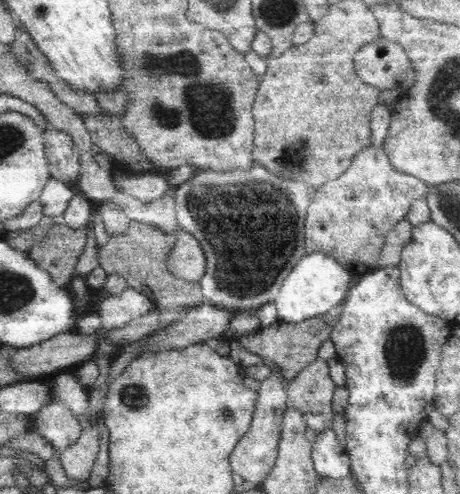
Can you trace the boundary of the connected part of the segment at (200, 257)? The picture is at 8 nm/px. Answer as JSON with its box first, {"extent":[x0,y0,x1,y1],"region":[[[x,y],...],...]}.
{"extent":[167,228,206,282],"region":[[[182,228],[176,231],[176,246],[167,256],[167,269],[176,280],[199,282],[206,270],[204,249]]]}

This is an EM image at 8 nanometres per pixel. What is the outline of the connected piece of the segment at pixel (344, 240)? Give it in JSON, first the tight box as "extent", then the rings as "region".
{"extent":[305,147,430,274],"region":[[[366,147],[362,149],[360,152],[357,152],[352,159],[352,164],[350,164],[350,168],[340,176],[340,178],[336,178],[336,180],[332,180],[332,182],[326,182],[322,186],[319,186],[316,190],[312,192],[310,206],[307,210],[306,220],[305,220],[305,244],[306,244],[306,255],[312,254],[314,252],[323,252],[327,255],[330,255],[344,268],[347,268],[352,274],[354,273],[368,273],[378,269],[377,260],[380,258],[380,253],[382,248],[384,248],[384,242],[386,240],[386,236],[390,230],[398,224],[404,218],[407,218],[407,214],[410,210],[410,207],[416,200],[425,200],[426,194],[430,192],[429,184],[419,180],[418,178],[412,177],[408,174],[404,174],[402,172],[396,171],[392,169],[392,164],[390,164],[389,158],[387,154],[384,152],[384,149],[381,147]]]}

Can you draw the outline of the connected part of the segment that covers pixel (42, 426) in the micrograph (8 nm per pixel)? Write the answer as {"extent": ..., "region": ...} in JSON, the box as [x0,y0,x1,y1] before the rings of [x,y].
{"extent":[33,402,81,451],"region":[[[49,402],[35,415],[33,425],[59,451],[67,449],[80,438],[81,426],[73,412],[62,402]]]}

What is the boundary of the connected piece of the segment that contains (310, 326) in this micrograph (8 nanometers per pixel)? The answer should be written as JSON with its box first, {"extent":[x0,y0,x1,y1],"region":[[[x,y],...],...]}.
{"extent":[235,301,344,381],"region":[[[344,301],[339,302],[338,306],[329,310],[326,314],[314,317],[299,323],[284,323],[280,320],[266,326],[260,327],[253,334],[242,337],[235,337],[248,352],[261,356],[274,366],[279,368],[281,375],[286,381],[296,379],[296,375],[302,372],[302,369],[317,359],[318,348],[322,346],[324,340],[330,339],[330,334],[340,314],[344,308]]]}

